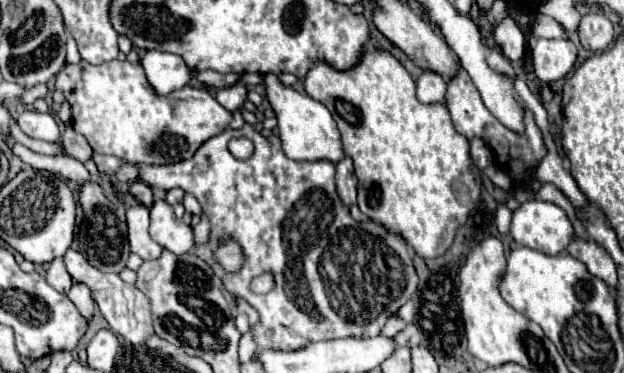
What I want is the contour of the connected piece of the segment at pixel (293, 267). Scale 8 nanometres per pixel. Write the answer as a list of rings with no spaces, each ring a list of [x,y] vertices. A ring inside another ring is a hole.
[[[244,123],[242,129],[226,129],[220,135],[208,139],[200,145],[192,159],[172,165],[138,163],[138,177],[150,187],[162,191],[180,187],[198,199],[210,219],[212,229],[210,243],[194,247],[194,255],[202,257],[214,269],[214,273],[222,277],[224,287],[232,295],[244,297],[258,311],[254,337],[260,347],[294,351],[326,339],[378,335],[386,319],[392,315],[392,299],[408,299],[404,293],[406,287],[410,287],[410,297],[416,291],[418,275],[412,267],[412,251],[402,241],[402,237],[388,233],[382,225],[374,221],[358,223],[350,217],[348,207],[336,193],[334,163],[292,161],[284,155],[282,143],[276,135],[262,137],[250,123]],[[232,137],[246,137],[254,143],[254,155],[248,161],[238,161],[232,157],[228,151],[228,141]],[[230,239],[244,247],[244,265],[238,273],[224,271],[224,267],[214,259],[216,247]],[[262,273],[274,273],[276,285],[272,291],[258,295],[250,291],[250,281]]]

